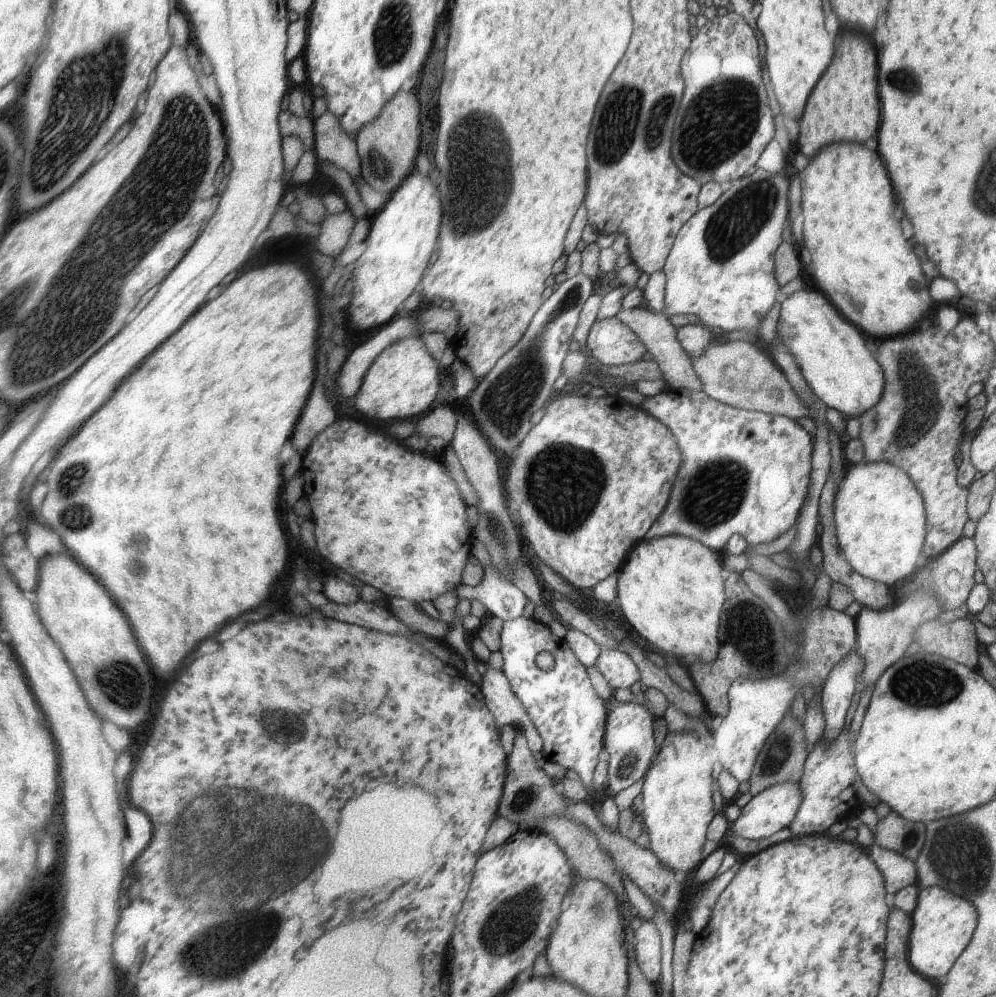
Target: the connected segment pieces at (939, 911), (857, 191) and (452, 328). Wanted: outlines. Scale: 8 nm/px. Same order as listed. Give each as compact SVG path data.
M929 886L920 889L918 906L912 913L915 926L911 934L911 962L916 972L929 979L941 979L955 966L964 948L971 943L979 924L978 909L963 896L958 896L948 888Z
M834 142L834 144L830 144L832 148L826 148L824 152L820 152L820 156L816 156L816 160L812 160L808 166L806 166L802 171L799 172L798 177L800 177L801 181L801 190L802 190L802 214L804 216L804 230L803 230L803 242L805 246L805 256L806 250L810 250L810 254L812 254L812 268L814 268L814 272L812 272L812 276L814 276L814 282L816 282L816 286L820 292L824 292L824 296L828 296L828 300L832 300L832 304L836 304L836 308L840 308L840 312L844 312L844 318L848 321L851 321L852 324L856 324L865 335L868 335L871 341L884 340L886 338L894 338L900 337L900 334L906 334L906 332L912 332L912 330L916 330L918 326L920 326L920 322L928 316L928 312L932 310L932 306L934 306L934 300L932 300L932 296L928 294L928 286L930 286L930 282L928 282L928 278L924 276L924 272L922 272L922 264L920 264L920 258L918 258L918 254L914 252L914 248L910 246L910 242L902 236L902 224L894 218L894 210L896 210L896 198L894 198L894 190L892 190L892 182L890 182L890 178L888 178L888 172L886 172L886 168L884 168L884 162L880 160L880 158L874 158L872 154L870 154L870 150L868 148L864 148L864 144L854 144L854 142Z
M442 307L426 308L418 318L418 330L416 335L420 332L442 332L444 333L449 342L456 336L456 332L460 330L460 316L453 307L444 309Z

